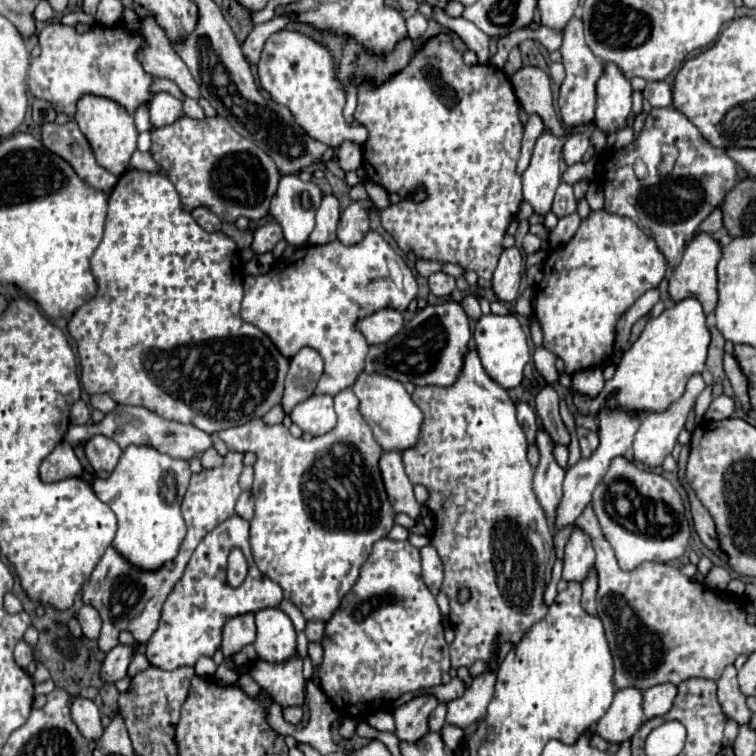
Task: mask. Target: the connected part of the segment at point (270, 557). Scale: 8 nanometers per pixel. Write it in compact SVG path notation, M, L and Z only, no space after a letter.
M351 386L339 392L333 400L337 406L337 426L311 440L293 438L283 424L267 426L261 418L219 432L219 438L229 450L257 454L255 482L251 488L255 498L255 518L251 520L253 560L265 576L281 586L283 596L301 610L305 620L313 622L331 620L341 598L357 582L359 570L373 544L385 538L395 524L395 510L387 500L379 472L383 448L373 440L373 432L359 412L359 400Z

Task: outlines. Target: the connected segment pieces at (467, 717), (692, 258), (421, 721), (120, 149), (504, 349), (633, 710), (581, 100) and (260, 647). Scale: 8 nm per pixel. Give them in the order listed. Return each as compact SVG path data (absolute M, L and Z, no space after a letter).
M497 658L489 660L491 672L479 674L473 678L471 686L465 690L461 698L455 698L447 704L447 722L459 728L467 728L471 724L477 724L485 720L487 716L487 704L493 698L495 688L495 672L497 672Z
M699 232L687 246L685 252L681 256L679 266L675 268L675 272L669 278L669 294L675 302L687 298L687 296L695 296L701 304L705 314L713 312L717 306L717 264L721 260L721 244L707 232Z
M419 696L407 702L405 706L397 708L393 716L395 716L395 726L397 726L395 734L399 742L413 744L421 736L425 736L425 732L429 732L429 726L427 726L429 714L433 712L437 704L439 702L435 696Z
M85 94L77 102L75 120L77 120L81 132L87 136L87 140L95 152L97 162L105 170L109 170L115 176L121 176L123 172L129 170L131 154L137 148L137 128L133 124L133 116L125 108L121 108L121 104L117 104L115 100L109 100L105 96Z
M495 314L481 316L477 326L475 326L473 338L475 338L477 354L481 358L481 364L483 364L485 372L505 390L517 388L523 382L523 368L531 360L527 336L521 330L519 320L513 314L509 314L509 316L495 316Z
M637 688L617 690L611 708L597 722L595 732L611 744L621 744L625 740L631 740L631 736L645 722L641 700L643 700L643 694Z
M573 18L567 28L563 30L563 46L561 46L561 54L563 54L563 66L565 66L565 80L561 84L559 90L559 112L561 112L561 120L567 128L591 122L595 116L595 82L597 78L603 74L603 60L597 58L589 46L585 44L583 38L583 24L579 18Z
M265 608L255 612L257 622L257 640L253 642L257 658L281 664L297 656L297 632L291 624L291 618L279 608Z

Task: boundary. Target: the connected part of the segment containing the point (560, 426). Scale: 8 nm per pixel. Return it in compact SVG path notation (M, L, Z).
M545 386L537 392L537 414L543 422L543 428L553 438L553 442L569 446L571 436L559 416L559 396L551 386Z

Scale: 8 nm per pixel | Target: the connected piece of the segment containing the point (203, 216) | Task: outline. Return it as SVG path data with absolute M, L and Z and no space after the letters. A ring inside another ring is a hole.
M199 206L199 208L195 208L191 214L193 214L193 218L197 220L197 224L199 224L203 230L207 230L207 232L219 232L219 230L221 230L221 220L219 220L215 214L211 214L207 208Z

